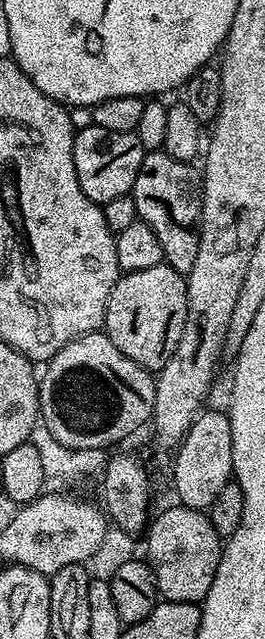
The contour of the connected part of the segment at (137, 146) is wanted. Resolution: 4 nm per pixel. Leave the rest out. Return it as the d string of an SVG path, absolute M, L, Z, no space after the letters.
M94 124L76 129L74 171L78 175L78 187L82 187L86 199L95 201L101 207L110 203L110 199L129 196L145 152L135 133L105 131Z

